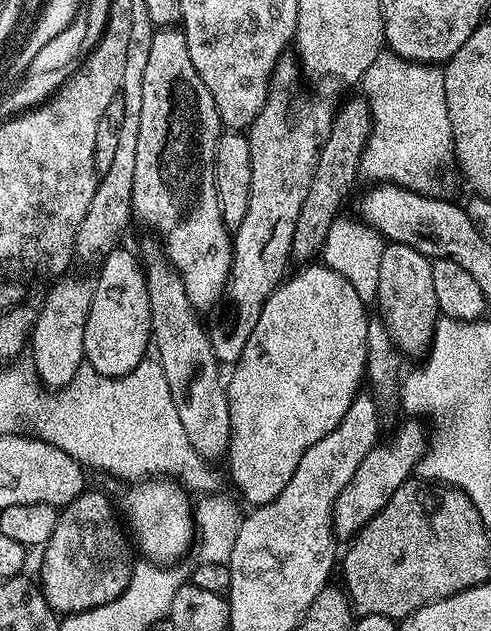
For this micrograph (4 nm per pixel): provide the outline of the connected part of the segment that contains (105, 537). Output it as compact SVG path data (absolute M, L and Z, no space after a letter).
M84 490L80 496L73 498L73 502L63 505L57 526L53 526L53 538L49 538L49 542L41 549L43 565L37 577L47 605L54 612L84 612L108 604L123 593L131 577L133 559L132 545L125 532L123 537L122 531L124 529L116 505L114 508L110 498L103 492Z

